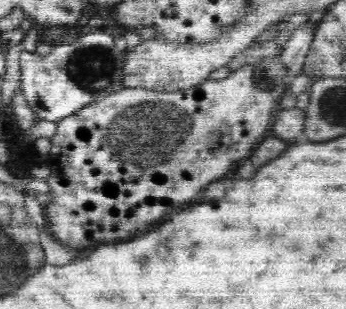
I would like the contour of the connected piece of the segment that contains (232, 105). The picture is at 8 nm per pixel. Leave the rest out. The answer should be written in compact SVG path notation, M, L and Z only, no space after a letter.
M280 57L260 58L250 65L243 66L240 70L231 72L228 78L208 79L202 84L196 84L190 88L178 90L176 92L156 92L145 88L122 88L112 92L108 96L97 100L96 103L86 105L72 116L60 119L56 122L56 132L50 138L50 152L44 162L50 167L51 175L45 181L50 189L50 196L44 205L47 229L52 236L62 244L75 248L76 250L94 250L99 244L106 242L116 242L116 240L126 240L133 236L142 236L151 229L156 228L156 224L165 216L170 216L176 208L184 207L184 204L191 203L197 199L198 194L210 184L228 175L228 168L232 162L240 161L258 139L272 126L272 108L276 100L282 99L284 90L288 82L288 71L280 61Z

